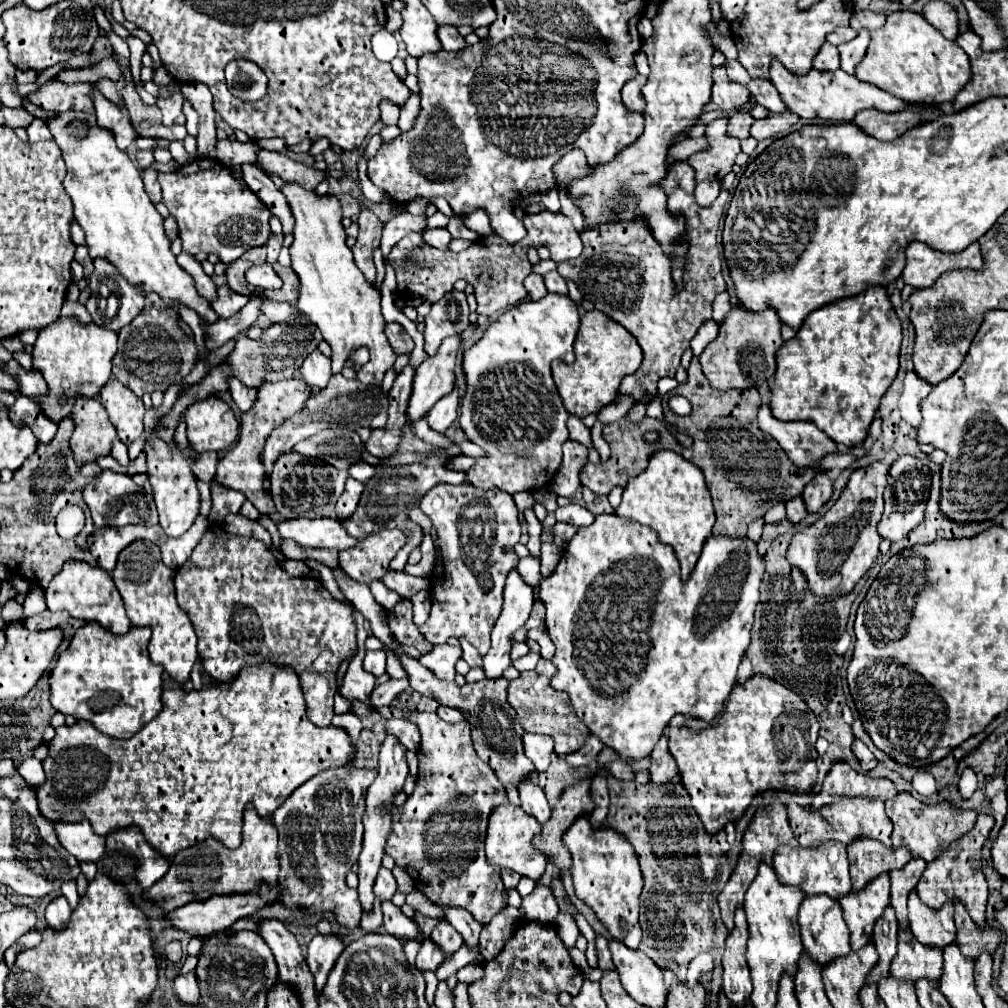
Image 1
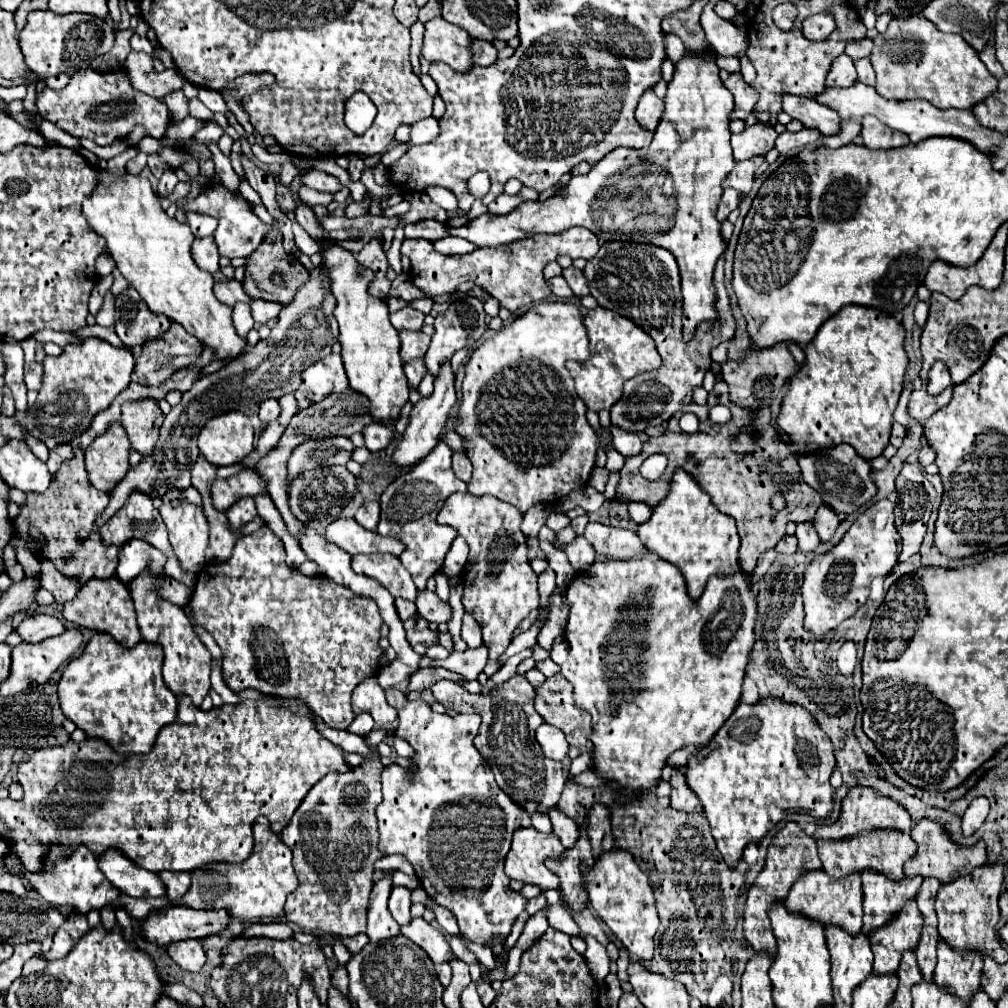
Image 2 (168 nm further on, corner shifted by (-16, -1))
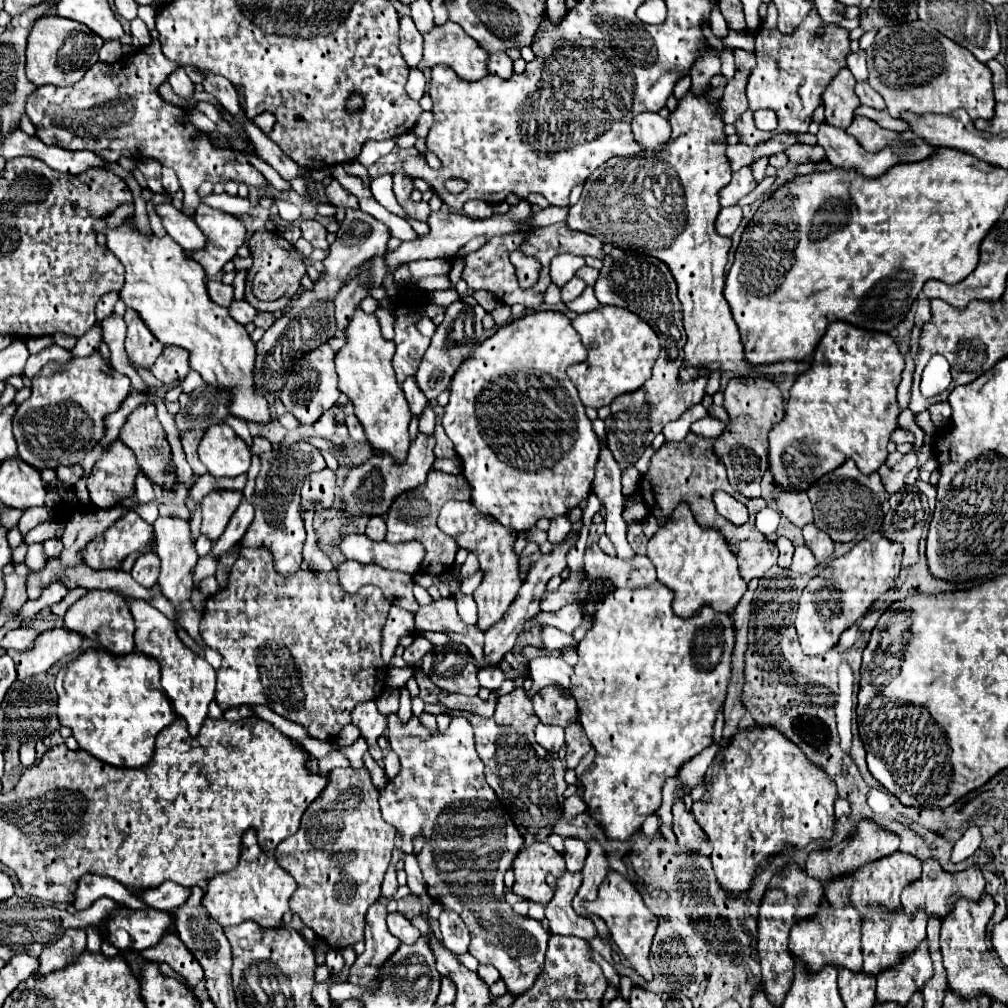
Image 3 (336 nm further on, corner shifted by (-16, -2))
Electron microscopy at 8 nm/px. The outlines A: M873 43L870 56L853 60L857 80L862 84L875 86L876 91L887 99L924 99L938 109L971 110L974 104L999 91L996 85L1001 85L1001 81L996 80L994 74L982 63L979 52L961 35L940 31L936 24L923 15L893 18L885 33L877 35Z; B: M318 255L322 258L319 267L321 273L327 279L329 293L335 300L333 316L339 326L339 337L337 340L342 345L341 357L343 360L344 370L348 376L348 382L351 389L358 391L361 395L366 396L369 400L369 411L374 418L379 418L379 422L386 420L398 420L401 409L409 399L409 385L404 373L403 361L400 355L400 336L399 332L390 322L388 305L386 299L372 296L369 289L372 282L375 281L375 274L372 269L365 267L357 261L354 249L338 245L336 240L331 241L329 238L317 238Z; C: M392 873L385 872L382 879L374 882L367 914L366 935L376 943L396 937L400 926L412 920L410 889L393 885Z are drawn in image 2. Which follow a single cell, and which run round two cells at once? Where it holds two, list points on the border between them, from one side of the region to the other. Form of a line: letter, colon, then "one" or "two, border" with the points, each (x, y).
A: two, border (869, 56), (875, 74), (875, 85)
B: one
C: two, border (393, 885), (388, 894), (387, 908), (391, 916), (400, 925)

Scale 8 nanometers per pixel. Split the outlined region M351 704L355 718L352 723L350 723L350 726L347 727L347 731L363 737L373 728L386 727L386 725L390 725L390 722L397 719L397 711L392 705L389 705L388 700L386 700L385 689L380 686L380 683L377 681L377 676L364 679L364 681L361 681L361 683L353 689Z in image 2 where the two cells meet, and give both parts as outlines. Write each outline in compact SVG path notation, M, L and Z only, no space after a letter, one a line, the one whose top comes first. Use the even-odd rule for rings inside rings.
M377 676L366 678L353 689L351 704L354 714L368 713L377 728L386 727L397 719L397 711L386 700L385 689L380 686Z
M363 712L355 714L355 718L352 723L350 723L350 726L347 727L347 731L365 737L365 735L375 727L373 717L369 716L368 713Z

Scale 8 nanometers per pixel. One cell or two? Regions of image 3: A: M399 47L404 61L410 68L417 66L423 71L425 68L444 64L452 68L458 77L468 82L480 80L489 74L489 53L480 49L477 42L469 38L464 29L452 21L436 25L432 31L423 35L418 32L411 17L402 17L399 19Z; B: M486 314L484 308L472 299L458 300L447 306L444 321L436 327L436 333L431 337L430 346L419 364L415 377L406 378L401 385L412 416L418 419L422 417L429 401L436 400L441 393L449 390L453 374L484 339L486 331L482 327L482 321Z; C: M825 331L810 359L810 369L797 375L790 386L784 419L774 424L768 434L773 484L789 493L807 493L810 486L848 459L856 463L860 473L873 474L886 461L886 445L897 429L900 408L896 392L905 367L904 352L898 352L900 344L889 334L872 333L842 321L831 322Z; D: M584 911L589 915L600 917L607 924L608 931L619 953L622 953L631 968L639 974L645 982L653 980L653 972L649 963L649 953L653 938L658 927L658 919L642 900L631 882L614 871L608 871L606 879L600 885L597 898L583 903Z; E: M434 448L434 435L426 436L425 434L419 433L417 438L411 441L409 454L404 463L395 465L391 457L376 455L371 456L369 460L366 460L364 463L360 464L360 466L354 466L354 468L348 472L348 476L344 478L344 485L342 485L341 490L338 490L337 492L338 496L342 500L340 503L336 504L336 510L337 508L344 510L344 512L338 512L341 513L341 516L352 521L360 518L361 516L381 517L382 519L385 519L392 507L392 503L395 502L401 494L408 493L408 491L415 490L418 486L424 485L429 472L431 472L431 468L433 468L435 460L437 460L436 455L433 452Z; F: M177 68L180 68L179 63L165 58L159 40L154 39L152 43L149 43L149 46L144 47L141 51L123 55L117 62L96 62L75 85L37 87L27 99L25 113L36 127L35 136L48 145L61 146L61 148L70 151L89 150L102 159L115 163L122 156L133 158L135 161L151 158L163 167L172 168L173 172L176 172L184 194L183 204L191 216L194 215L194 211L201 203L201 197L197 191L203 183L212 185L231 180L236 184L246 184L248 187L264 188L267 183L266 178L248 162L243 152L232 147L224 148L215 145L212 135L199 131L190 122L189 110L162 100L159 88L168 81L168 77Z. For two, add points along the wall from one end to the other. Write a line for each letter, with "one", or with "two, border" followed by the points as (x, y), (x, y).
A: two, border (423, 35), (422, 55), (418, 60), (417, 67)
B: two, border (415, 377), (417, 387), (428, 401)
C: one
D: one
E: one
F: one

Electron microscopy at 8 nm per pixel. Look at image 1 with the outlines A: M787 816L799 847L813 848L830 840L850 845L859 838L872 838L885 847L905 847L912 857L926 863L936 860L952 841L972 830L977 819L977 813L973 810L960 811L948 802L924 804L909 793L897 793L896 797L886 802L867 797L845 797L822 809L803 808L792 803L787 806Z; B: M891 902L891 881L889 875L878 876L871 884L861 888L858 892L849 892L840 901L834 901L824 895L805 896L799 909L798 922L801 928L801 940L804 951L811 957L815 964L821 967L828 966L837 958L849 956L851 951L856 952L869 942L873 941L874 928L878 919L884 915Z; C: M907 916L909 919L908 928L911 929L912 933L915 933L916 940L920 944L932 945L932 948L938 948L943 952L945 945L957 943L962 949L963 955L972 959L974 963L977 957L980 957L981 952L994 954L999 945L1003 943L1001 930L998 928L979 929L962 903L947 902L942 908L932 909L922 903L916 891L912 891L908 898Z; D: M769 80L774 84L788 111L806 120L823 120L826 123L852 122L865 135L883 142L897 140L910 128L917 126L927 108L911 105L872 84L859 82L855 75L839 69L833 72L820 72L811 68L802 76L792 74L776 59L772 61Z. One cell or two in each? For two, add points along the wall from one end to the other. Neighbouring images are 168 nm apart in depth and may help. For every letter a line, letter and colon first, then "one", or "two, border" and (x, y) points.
A: two, border (885, 802), (884, 810), (892, 825), (891, 846)
B: two, border (839, 901), (843, 920), (850, 933), (849, 943), (851, 950)
C: two, border (954, 904), (952, 916), (957, 942)
D: two, border (911, 106), (895, 112), (881, 111), (874, 107), (860, 109), (853, 116), (852, 121)

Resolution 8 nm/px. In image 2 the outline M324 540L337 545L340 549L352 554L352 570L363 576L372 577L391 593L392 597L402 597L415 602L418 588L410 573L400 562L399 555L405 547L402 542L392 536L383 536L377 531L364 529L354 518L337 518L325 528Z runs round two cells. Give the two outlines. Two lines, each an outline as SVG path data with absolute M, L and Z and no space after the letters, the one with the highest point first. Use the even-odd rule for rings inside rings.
M337 518L325 528L324 540L348 551L352 556L391 553L399 556L405 549L392 536L364 529L354 518Z
M391 553L353 556L352 570L376 579L392 597L402 597L415 602L419 589L400 562L399 556Z

